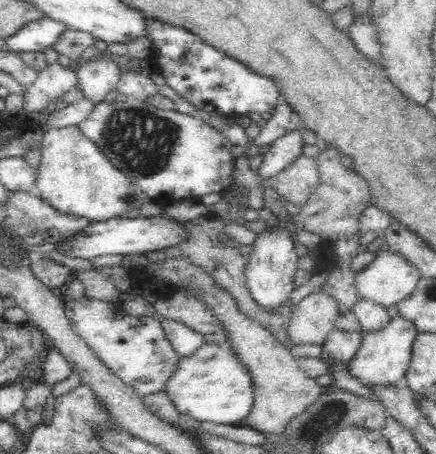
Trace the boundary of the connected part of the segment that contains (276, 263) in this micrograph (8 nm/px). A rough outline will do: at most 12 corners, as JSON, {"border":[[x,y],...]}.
{"border":[[286,230],[258,234],[245,281],[276,311],[295,289],[298,255]]}

